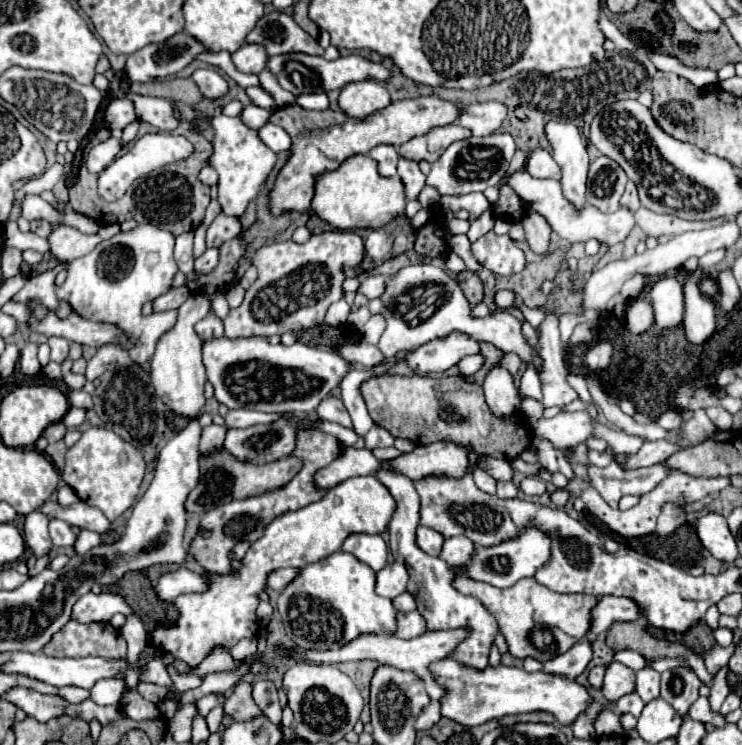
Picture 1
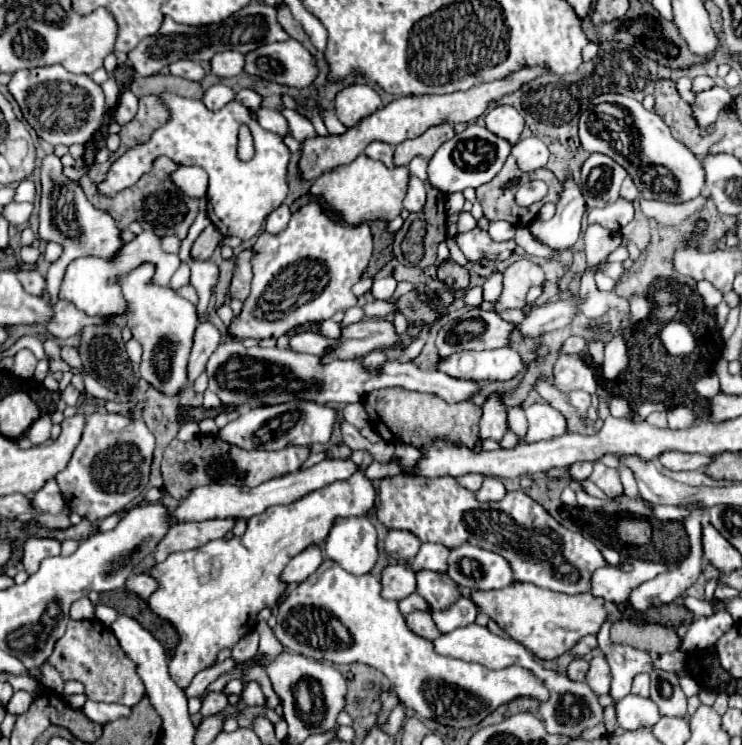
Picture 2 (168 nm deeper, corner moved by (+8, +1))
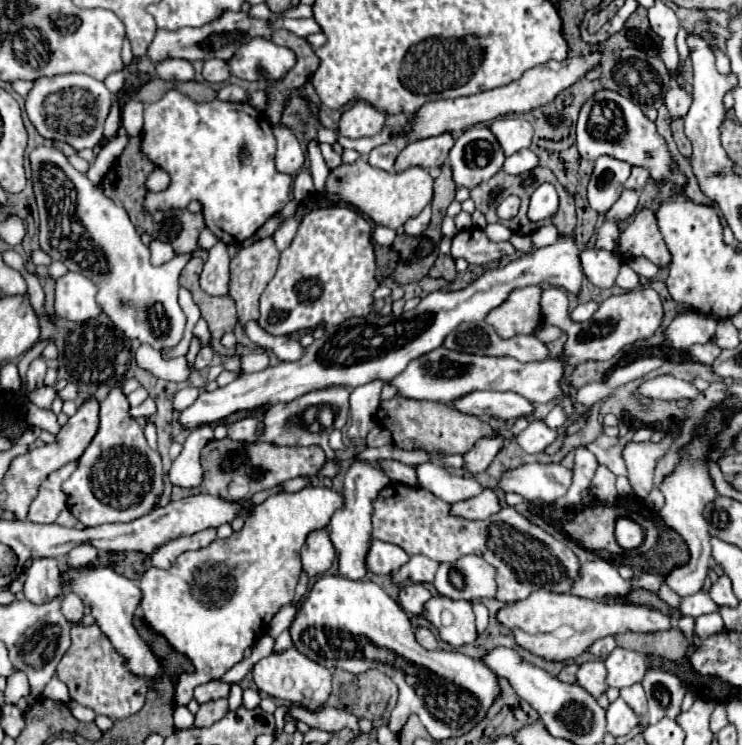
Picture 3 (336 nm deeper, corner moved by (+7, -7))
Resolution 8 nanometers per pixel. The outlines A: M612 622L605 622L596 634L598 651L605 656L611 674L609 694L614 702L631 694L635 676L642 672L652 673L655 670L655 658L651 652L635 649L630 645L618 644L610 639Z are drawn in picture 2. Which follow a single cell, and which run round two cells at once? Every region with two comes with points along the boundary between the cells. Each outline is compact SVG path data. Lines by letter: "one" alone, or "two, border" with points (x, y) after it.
A: one

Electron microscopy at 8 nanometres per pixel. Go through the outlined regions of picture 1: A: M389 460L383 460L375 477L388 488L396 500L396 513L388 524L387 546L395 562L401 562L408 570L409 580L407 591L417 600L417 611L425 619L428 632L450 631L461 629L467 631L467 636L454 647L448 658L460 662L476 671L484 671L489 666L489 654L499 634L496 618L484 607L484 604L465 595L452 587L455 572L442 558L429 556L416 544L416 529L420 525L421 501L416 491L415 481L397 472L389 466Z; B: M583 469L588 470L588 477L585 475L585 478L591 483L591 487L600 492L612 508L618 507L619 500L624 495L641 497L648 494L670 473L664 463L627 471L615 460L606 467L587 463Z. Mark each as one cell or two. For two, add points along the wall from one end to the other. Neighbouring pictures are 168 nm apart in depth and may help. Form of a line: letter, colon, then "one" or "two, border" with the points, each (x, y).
A: one
B: one

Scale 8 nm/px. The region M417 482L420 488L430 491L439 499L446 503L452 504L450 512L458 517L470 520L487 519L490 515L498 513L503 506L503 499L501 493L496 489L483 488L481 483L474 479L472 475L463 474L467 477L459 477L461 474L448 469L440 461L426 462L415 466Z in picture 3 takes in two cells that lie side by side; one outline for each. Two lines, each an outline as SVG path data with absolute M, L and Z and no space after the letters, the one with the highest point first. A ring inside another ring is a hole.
M440 461L417 465L415 471L420 488L449 504L460 503L483 492L483 486L472 475L453 475L461 473L448 469Z
M483 488L483 492L476 497L452 504L450 512L464 519L482 520L498 513L502 506L503 499L499 491Z

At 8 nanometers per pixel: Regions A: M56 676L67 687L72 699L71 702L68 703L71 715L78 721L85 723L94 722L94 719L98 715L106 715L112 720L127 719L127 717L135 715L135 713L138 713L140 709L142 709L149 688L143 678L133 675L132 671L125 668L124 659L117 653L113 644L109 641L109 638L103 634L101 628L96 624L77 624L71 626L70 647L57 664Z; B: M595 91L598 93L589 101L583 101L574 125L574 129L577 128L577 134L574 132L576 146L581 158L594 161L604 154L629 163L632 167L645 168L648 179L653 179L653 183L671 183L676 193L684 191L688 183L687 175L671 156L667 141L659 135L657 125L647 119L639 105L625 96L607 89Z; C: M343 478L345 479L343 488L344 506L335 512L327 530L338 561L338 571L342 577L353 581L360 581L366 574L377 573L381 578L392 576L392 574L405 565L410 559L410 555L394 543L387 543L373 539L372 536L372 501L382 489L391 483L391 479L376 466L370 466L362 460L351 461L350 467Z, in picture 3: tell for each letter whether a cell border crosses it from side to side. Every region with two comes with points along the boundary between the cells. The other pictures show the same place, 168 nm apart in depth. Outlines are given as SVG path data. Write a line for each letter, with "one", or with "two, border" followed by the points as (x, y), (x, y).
A: two, border (71, 700), (87, 706), (96, 715)
B: one
C: two, border (372, 538), (365, 555), (365, 566), (369, 573)

